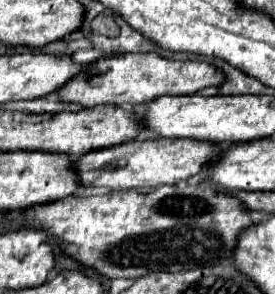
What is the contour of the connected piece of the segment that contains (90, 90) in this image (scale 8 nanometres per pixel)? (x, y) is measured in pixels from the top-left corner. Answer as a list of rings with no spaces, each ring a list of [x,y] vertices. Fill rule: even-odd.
[[[119,53],[101,57],[85,65],[55,93],[63,103],[79,103],[83,107],[95,105],[143,105],[163,95],[189,95],[203,87],[217,87],[223,83],[223,73],[209,63],[199,61],[171,61],[157,53]],[[93,71],[105,73],[93,73]]]

